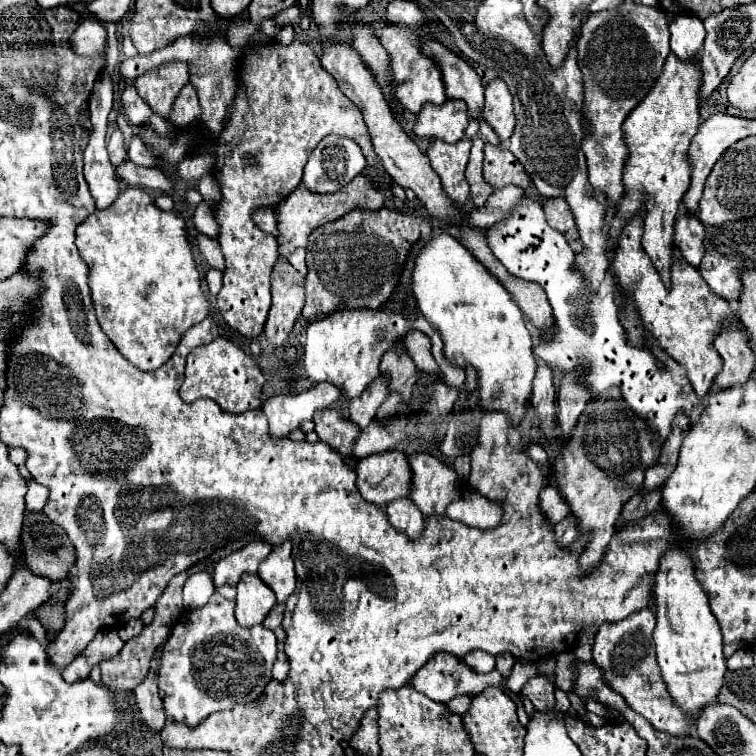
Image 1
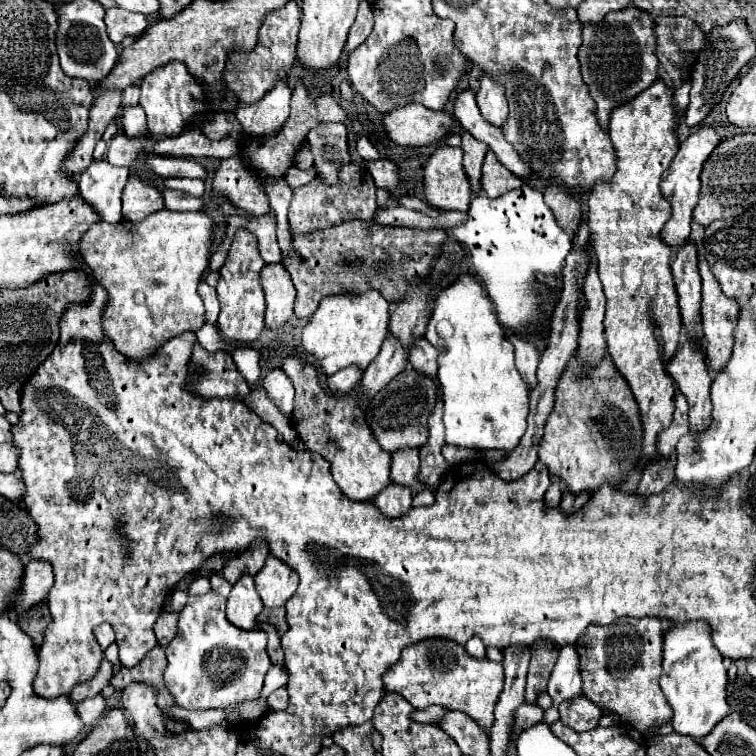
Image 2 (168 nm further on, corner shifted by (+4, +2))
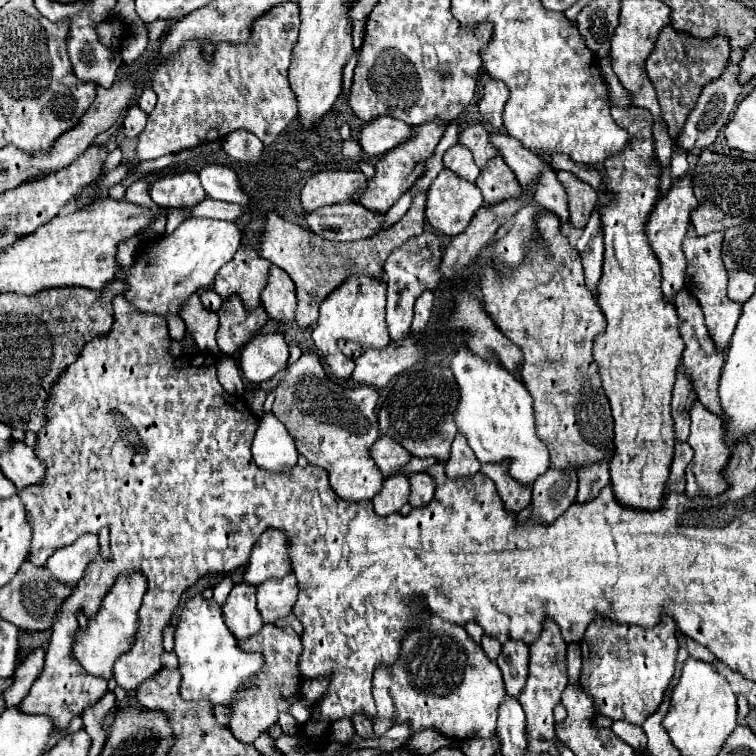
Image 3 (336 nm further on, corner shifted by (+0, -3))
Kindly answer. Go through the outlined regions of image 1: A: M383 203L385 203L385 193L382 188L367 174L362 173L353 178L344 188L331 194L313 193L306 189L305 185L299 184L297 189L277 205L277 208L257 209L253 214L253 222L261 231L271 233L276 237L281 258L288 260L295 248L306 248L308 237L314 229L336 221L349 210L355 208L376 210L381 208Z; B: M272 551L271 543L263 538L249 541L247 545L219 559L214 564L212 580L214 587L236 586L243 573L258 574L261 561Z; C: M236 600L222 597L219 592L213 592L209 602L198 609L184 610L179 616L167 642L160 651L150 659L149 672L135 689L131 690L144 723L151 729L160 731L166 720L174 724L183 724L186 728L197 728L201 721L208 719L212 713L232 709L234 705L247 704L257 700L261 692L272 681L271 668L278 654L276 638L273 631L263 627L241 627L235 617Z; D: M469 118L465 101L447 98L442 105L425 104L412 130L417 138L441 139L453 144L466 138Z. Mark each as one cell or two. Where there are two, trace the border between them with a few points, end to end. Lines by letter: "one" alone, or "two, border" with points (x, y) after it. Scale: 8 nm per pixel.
A: two, border (274, 208), (273, 215), (276, 221), (277, 238)
B: one
C: two, border (159, 652), (157, 689), (161, 695), (161, 709), (166, 719)
D: one

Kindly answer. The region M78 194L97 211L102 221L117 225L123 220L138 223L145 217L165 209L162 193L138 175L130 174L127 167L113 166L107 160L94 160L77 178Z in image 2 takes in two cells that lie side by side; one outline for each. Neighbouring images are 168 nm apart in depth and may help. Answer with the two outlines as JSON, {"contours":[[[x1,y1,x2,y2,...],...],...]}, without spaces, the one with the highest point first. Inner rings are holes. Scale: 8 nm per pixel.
{"contours":[[[105,159,94,160,77,178,78,194,97,211,102,221,117,225,124,220,121,197,129,177,127,167,113,166]],[[130,174,123,188,121,201,124,220,133,223,143,221,148,215,165,209,162,193,136,174]]]}

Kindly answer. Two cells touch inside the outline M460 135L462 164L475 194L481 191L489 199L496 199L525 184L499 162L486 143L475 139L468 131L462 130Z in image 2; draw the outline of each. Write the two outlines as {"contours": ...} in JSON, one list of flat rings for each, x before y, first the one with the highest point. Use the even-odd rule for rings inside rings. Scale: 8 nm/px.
{"contours":[[[460,131,462,143,462,164,464,171,469,176,472,191,477,194,480,191,480,178,482,163,490,147,486,143,475,139,468,131]],[[488,150,482,163,480,191,489,199,496,199,509,191,514,191,525,181,513,175,509,169,499,162,493,151]]]}

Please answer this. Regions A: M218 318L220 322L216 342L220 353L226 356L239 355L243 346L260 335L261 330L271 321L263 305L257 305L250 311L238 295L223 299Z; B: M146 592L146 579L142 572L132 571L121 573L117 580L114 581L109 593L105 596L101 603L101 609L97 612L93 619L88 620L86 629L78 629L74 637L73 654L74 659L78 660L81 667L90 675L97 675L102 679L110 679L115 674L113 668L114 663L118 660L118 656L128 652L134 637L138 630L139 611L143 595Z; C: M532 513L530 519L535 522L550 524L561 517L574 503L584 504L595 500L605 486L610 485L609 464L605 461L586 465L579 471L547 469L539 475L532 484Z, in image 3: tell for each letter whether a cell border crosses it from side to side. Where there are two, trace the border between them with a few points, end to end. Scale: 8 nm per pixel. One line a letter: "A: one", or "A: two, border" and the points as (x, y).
A: one
B: one
C: two, border (578, 471), (577, 491), (574, 498), (576, 502)

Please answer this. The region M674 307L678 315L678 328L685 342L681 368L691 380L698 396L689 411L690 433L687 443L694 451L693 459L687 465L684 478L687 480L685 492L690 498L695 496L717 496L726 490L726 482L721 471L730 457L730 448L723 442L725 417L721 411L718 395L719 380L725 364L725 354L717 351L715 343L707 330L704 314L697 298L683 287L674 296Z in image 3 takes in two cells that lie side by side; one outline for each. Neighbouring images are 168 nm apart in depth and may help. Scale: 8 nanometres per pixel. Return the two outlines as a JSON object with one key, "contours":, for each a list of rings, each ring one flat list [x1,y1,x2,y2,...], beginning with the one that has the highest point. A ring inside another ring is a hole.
{"contours":[[[683,287,674,296,674,307,678,315,679,333,681,333,681,337,685,342,681,368,684,369,684,374,691,380,693,389,704,408,725,419,721,411,718,395,719,380,725,364,725,354,717,351,717,347,715,347,715,343,713,343,713,339,707,330,701,306,698,304,697,298,693,297,693,294,689,292,688,288]],[[699,399,694,400,689,416,690,433,687,443,694,451,694,456,685,470,684,478,687,480,685,492,690,498,700,495,717,496,717,494,723,493,727,487,721,471,723,471,723,467,727,464,731,453,730,448,723,442,725,419,704,408]]]}

